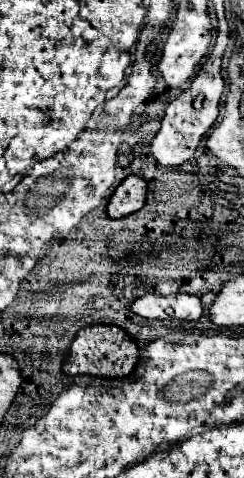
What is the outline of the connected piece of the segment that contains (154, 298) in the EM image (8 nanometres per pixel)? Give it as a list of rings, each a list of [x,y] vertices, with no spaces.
[[[155,295],[137,297],[129,309],[145,319],[187,319],[197,321],[203,315],[203,305],[195,295]]]

